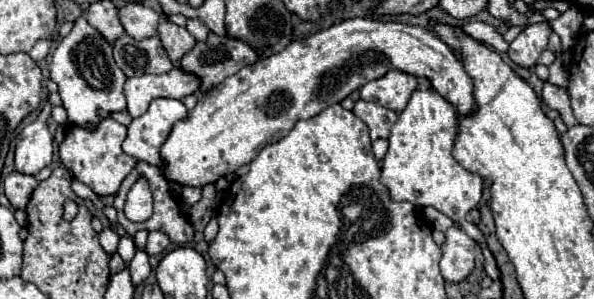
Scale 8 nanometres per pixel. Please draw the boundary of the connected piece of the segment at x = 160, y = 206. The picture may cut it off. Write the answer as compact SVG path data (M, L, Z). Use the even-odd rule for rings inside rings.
M137 163L137 165L133 167L133 171L123 179L123 183L121 183L121 187L119 187L117 195L115 195L115 203L113 203L113 207L117 209L117 215L119 215L119 225L123 225L123 229L125 229L131 237L133 237L139 229L145 229L145 231L161 231L161 233L169 235L171 243L187 243L187 241L193 239L195 231L193 231L193 225L189 223L187 215L181 213L181 205L183 205L183 203L181 203L177 197L171 195L169 185L167 185L167 179L163 177L161 169L159 169L159 167L153 167L153 165L147 165L147 163ZM139 175L145 175L147 181L151 183L151 191L153 191L153 199L155 199L155 213L153 213L147 221L143 221L143 223L133 223L133 221L129 221L129 219L125 217L125 213L123 213L123 205L125 205L125 197L127 197L131 185L137 181Z

